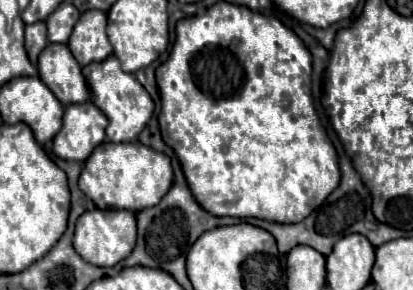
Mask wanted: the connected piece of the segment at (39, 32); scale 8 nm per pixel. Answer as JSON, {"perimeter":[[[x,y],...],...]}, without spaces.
{"perimeter":[[[35,22],[25,26],[25,50],[33,66],[37,66],[37,58],[41,50],[47,46],[47,26],[45,22]]]}

